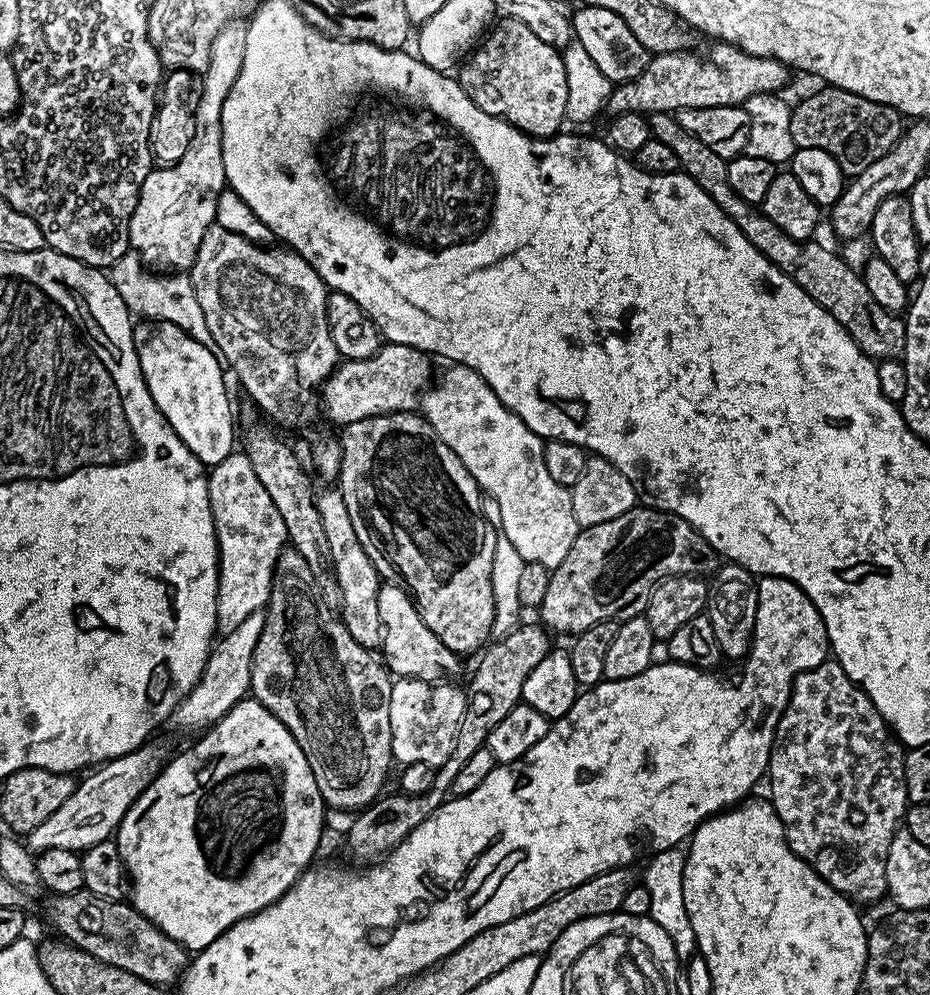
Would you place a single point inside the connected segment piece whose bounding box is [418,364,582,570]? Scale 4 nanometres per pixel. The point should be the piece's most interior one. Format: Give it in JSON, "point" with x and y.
{"point":[506,459]}

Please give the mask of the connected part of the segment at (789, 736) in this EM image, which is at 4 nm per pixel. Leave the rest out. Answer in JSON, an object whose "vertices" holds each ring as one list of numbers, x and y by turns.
{"vertices":[[832,658,825,660,816,668,799,672,795,682,792,683,792,693,788,698,788,705,784,708,783,714,780,715,780,720,775,724,775,728,772,753,768,759,766,785,768,784,769,790,772,791,770,799,784,827,790,850,794,850,794,854,798,854,798,858,806,861,826,883,834,886,834,890,838,890,857,905,872,904,875,900,880,899,883,901,888,895,886,854,890,854,890,838,894,838,896,829,901,827,904,814,908,811,910,803,908,791,904,785,905,749,896,739,888,723,882,718,882,714,878,714,874,702,870,702,868,695,848,677,846,670,842,670,842,666]]}

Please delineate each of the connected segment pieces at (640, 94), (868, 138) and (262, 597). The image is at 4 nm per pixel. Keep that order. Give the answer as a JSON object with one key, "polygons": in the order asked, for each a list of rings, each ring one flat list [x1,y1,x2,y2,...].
{"polygons":[[[721,43,713,60,699,56,696,50,674,54,653,55,648,68,638,78,613,87,606,105,612,116,638,112,681,112,684,108,713,108,714,106,743,106,754,94,776,94,788,80,787,64,746,54,733,44]],[[831,86,821,89,821,92,806,97,792,109,790,134,794,134,796,147,826,150,826,154,838,162,845,177,862,174,866,166,878,162,878,158,882,158,882,154,886,154,886,150,898,142,900,133,906,127,905,121,898,110,870,102,870,98,862,98,858,94,850,94,850,90]],[[233,451,222,462,211,465,207,500,212,507,220,555,216,622,224,632,229,632,267,605,272,593,272,571,288,544,288,531,278,506,274,506,274,498,270,498,258,474,254,474,254,466,250,466,250,458,243,451]]]}

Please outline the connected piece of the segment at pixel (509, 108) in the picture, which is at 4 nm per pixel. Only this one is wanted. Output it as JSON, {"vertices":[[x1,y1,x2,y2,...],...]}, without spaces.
{"vertices":[[501,19,483,37,482,43,463,61,458,79,464,93,486,114,513,124,528,136,554,136,565,127,566,121,566,66,561,49,546,46,523,22]]}

